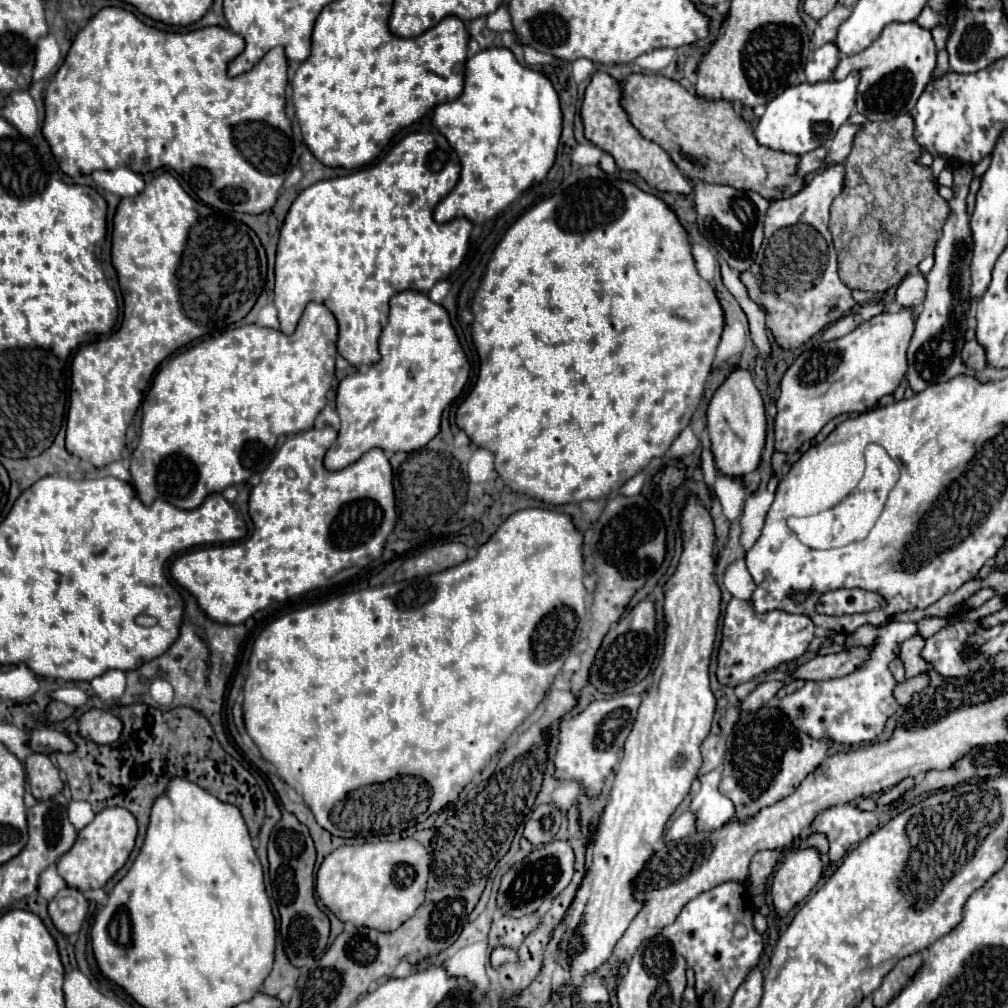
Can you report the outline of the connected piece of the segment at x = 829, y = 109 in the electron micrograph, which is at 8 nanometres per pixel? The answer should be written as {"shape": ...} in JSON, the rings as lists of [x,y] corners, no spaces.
{"shape":[[[852,72],[840,82],[836,80],[818,84],[806,82],[784,90],[766,106],[764,116],[758,120],[754,128],[758,144],[796,156],[820,148],[824,142],[828,142],[828,138],[832,138],[832,134],[836,134],[836,130],[848,120],[850,112],[854,110],[856,86],[858,86],[858,74]]]}

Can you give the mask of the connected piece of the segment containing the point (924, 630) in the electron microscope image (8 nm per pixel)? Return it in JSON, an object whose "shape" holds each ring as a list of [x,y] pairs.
{"shape":[[[926,618],[918,622],[918,636],[922,638],[930,638],[932,634],[936,634],[936,630],[940,630],[940,626],[946,626],[948,620],[942,618]]]}

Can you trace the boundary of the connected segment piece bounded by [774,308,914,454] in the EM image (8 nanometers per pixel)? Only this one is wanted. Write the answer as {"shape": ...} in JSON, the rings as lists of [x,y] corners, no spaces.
{"shape":[[[900,308],[898,312],[882,312],[876,318],[864,322],[864,326],[858,326],[850,334],[824,342],[818,346],[812,346],[810,350],[802,352],[792,366],[784,372],[782,382],[780,382],[780,398],[776,402],[778,414],[774,422],[774,432],[776,432],[776,442],[774,448],[778,452],[794,454],[802,442],[812,440],[834,416],[838,414],[852,414],[852,412],[866,412],[878,404],[878,400],[886,394],[892,394],[900,380],[906,374],[906,348],[912,338],[914,330],[914,310],[904,310]]]}

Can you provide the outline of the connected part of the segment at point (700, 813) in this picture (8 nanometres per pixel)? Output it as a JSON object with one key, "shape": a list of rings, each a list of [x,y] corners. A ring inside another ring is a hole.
{"shape":[[[712,770],[700,776],[702,788],[690,802],[690,812],[696,814],[696,830],[710,832],[722,828],[734,814],[732,800],[718,790],[720,772]]]}

